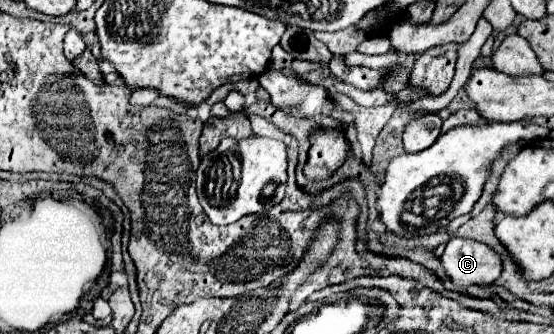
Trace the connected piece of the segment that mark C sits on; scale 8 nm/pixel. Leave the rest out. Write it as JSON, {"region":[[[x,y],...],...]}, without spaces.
{"region":[[[453,237],[443,255],[441,265],[445,275],[459,287],[489,285],[501,273],[501,259],[483,243]]]}

